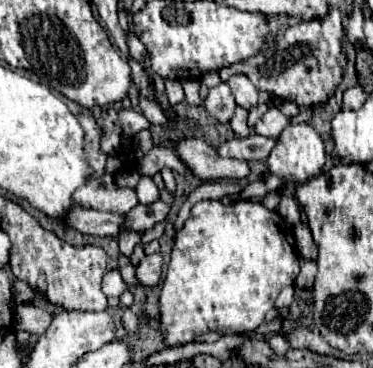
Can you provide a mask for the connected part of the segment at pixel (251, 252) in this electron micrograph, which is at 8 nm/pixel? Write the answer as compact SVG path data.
M201 200L191 208L191 216L187 218L185 226L177 232L175 236L175 246L171 252L171 262L163 280L161 296L159 296L159 312L161 312L161 324L167 330L167 344L169 346L181 346L191 340L195 340L199 334L205 334L209 330L215 330L219 334L245 334L257 330L265 322L265 314L273 308L275 298L285 286L291 286L299 274L299 254L295 250L295 238L293 238L293 228L277 214L267 210L261 202L249 202L249 200L239 200L231 206L223 206L219 200Z

